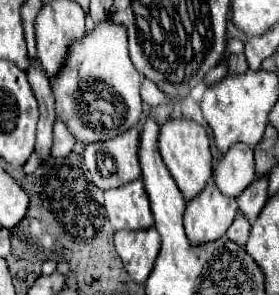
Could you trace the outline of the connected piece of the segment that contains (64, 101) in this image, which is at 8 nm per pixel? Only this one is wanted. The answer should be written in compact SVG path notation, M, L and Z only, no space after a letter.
M105 20L71 48L65 70L53 80L57 116L69 124L69 130L81 144L109 140L139 124L143 114L139 84L141 74L129 60L125 28Z

